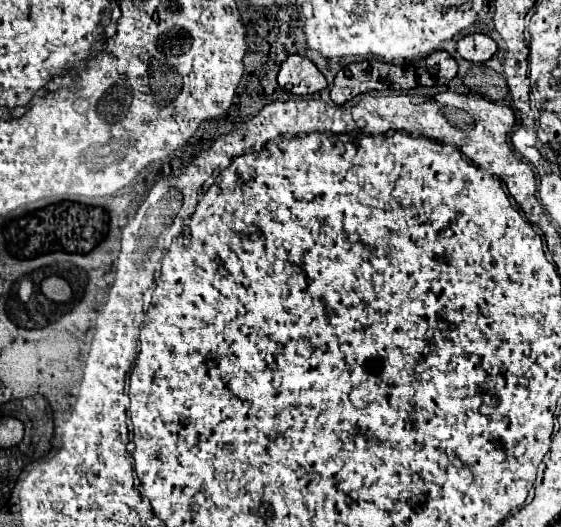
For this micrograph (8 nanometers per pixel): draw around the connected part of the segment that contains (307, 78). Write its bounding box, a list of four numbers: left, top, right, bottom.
[277,56,327,96]

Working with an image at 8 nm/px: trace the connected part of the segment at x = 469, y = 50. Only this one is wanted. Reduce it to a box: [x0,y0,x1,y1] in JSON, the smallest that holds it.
[457,34,497,62]

